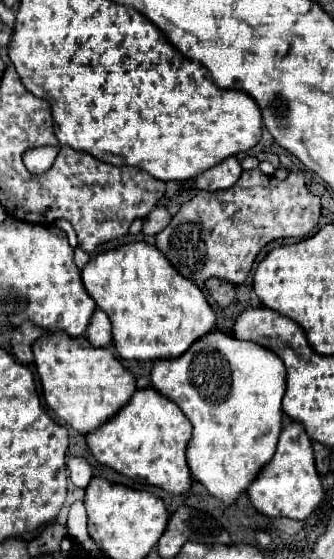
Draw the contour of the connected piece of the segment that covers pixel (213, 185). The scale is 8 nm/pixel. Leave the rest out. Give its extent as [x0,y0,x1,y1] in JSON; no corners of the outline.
[197,157,243,191]

